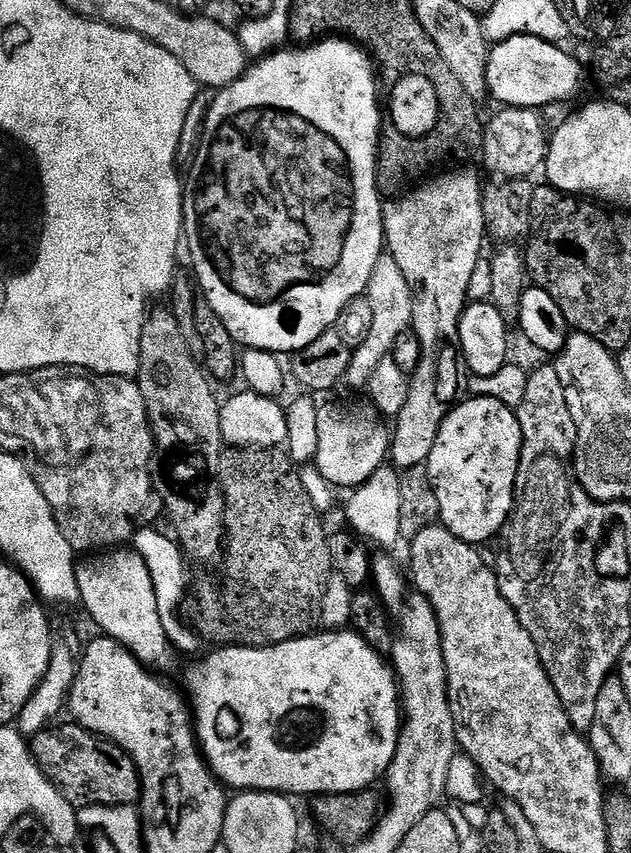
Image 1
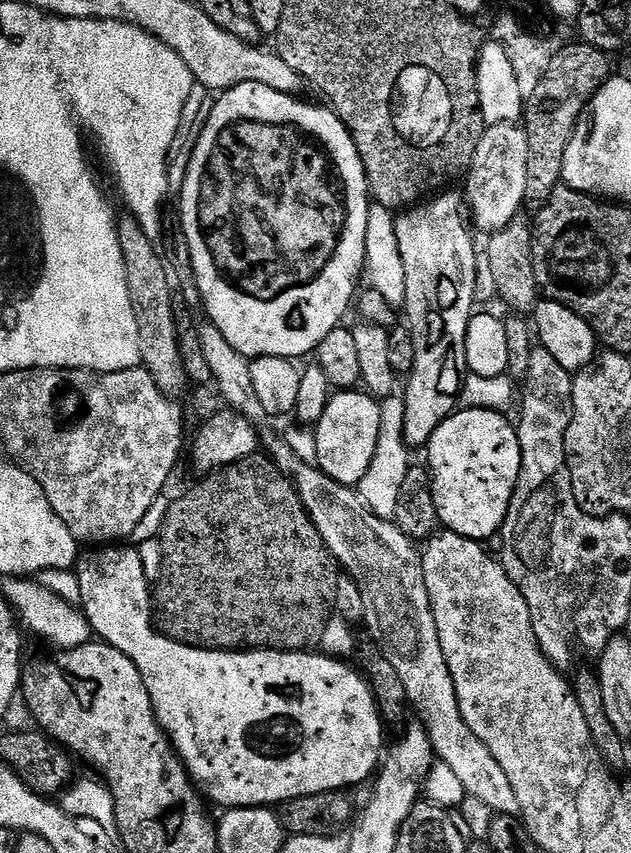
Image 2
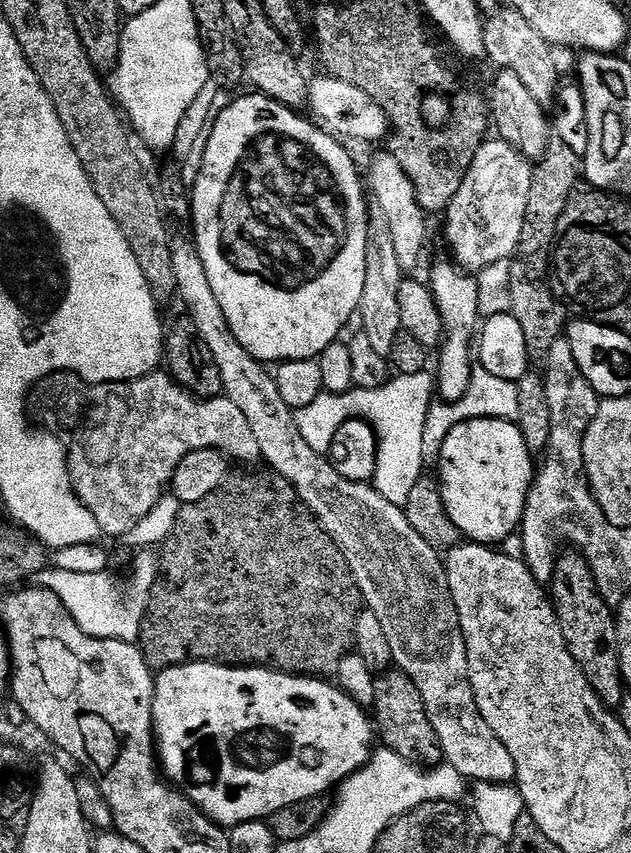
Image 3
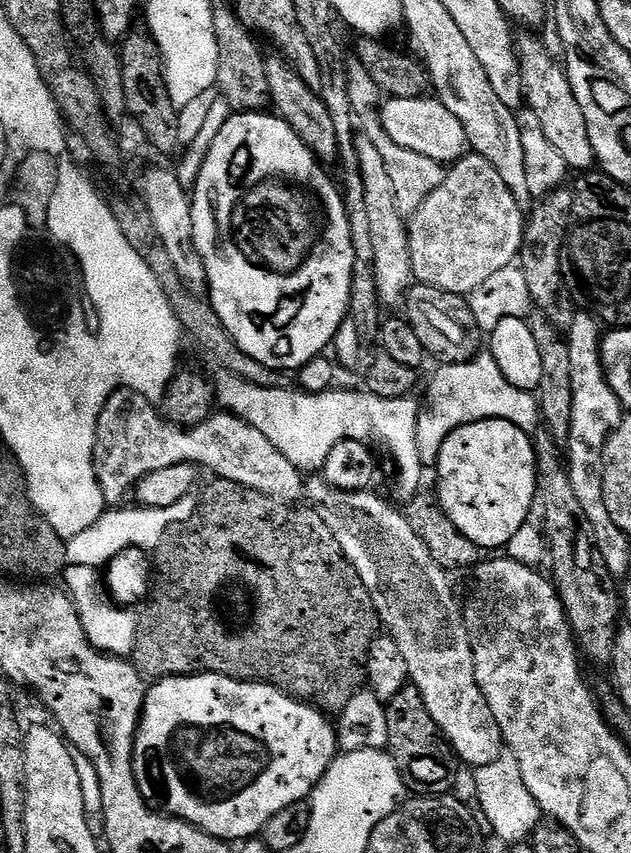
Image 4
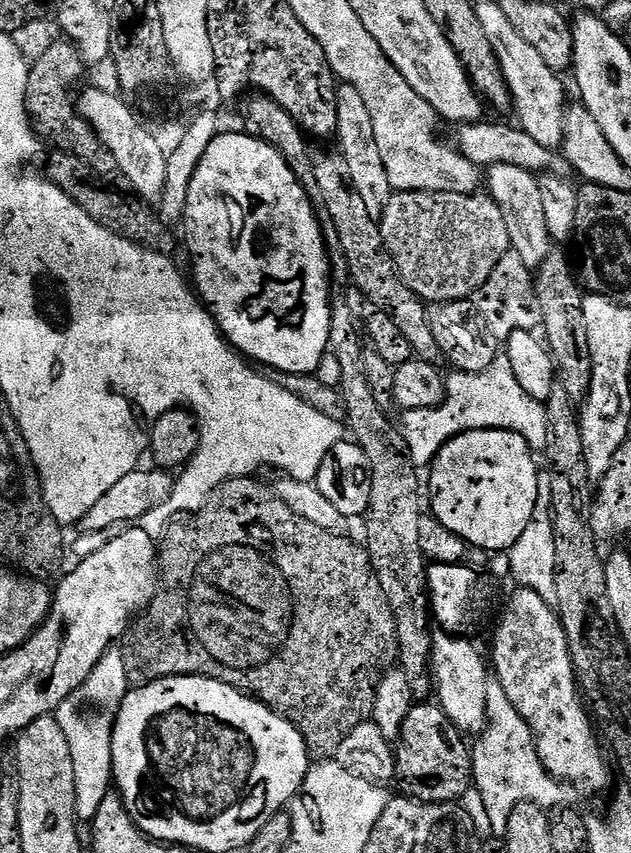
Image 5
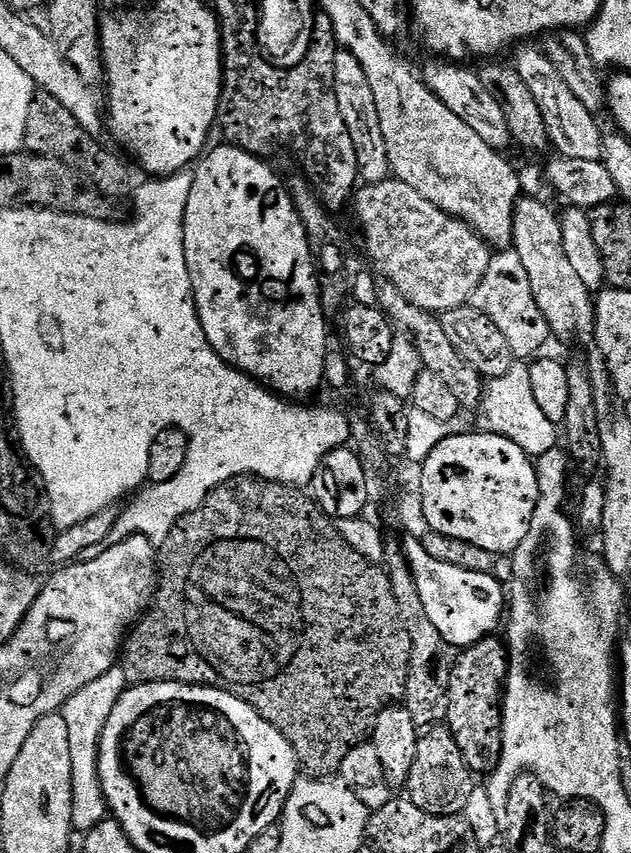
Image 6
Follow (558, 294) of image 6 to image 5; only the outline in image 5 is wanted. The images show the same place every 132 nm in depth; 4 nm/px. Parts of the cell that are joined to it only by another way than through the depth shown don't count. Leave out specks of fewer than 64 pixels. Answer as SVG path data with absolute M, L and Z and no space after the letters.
M495 164L487 169L486 184L491 188L489 191L493 202L500 205L502 218L506 218L506 230L512 243L511 251L516 252L528 268L539 269L541 262L554 251L554 241L550 230L546 228L546 209L542 206L542 190L537 173L519 169L518 166Z

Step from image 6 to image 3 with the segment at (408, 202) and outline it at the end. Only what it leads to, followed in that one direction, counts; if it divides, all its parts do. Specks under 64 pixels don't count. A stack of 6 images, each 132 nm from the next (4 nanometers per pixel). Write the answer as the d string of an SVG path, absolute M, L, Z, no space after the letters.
M499 138L485 140L478 154L474 154L470 170L466 170L458 192L448 201L442 216L444 240L452 251L451 259L465 272L478 274L486 266L494 266L494 262L512 260L517 255L526 218L526 202L530 202L533 167L533 161L526 159L521 152L514 150L514 146Z

